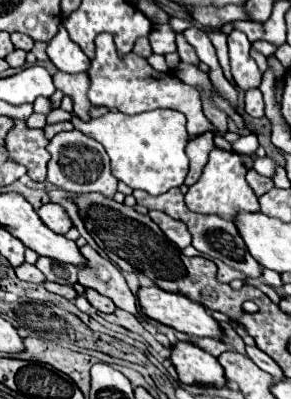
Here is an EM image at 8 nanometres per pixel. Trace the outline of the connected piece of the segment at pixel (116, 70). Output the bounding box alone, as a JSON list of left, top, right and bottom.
[89,33,213,137]

